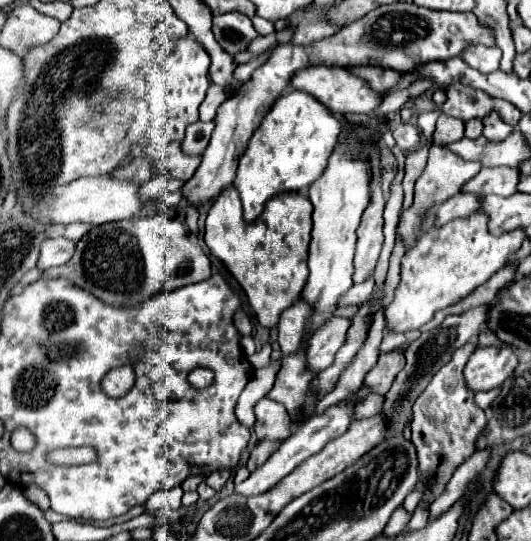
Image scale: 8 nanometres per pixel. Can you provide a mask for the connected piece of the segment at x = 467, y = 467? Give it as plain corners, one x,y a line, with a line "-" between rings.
482,450
482,452
474,452
450,478
446,490
442,492
440,498
436,498
430,506
430,516
428,516
428,522
436,520
442,512
446,512
458,498
464,496
468,484
472,482
472,478
476,478
476,474
486,466
488,462
488,450

